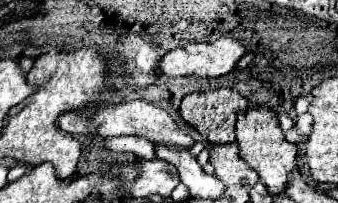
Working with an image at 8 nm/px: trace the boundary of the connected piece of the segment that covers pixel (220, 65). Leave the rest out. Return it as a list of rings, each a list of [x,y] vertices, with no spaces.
[[[218,38],[212,44],[186,44],[166,54],[160,60],[160,70],[170,78],[216,78],[234,70],[244,52],[244,46],[232,38]]]

